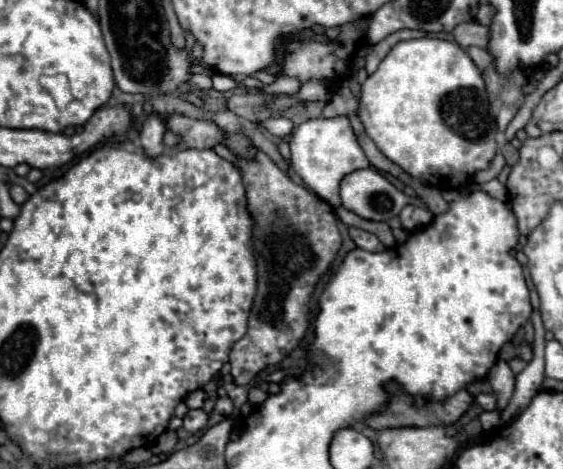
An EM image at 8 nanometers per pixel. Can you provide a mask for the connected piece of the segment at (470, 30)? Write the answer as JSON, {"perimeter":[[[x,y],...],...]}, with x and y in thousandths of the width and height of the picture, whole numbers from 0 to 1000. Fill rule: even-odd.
{"perimeter":[[[828,47],[828,51],[813,51],[813,60],[806,60],[803,68],[806,85],[821,98],[821,102],[835,102],[835,98],[849,98],[849,102],[863,102],[867,94],[867,55],[856,55],[849,47]]]}

